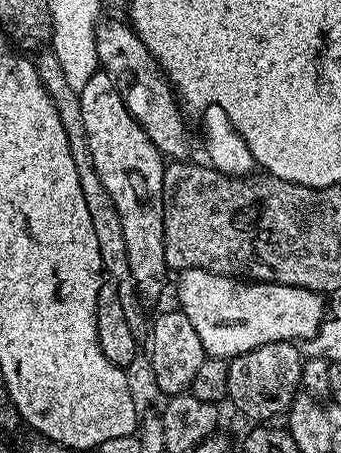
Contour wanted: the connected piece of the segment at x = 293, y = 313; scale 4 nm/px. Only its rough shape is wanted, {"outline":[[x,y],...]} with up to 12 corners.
{"outline":[[184,270],[177,305],[211,358],[297,343],[324,298]]}

